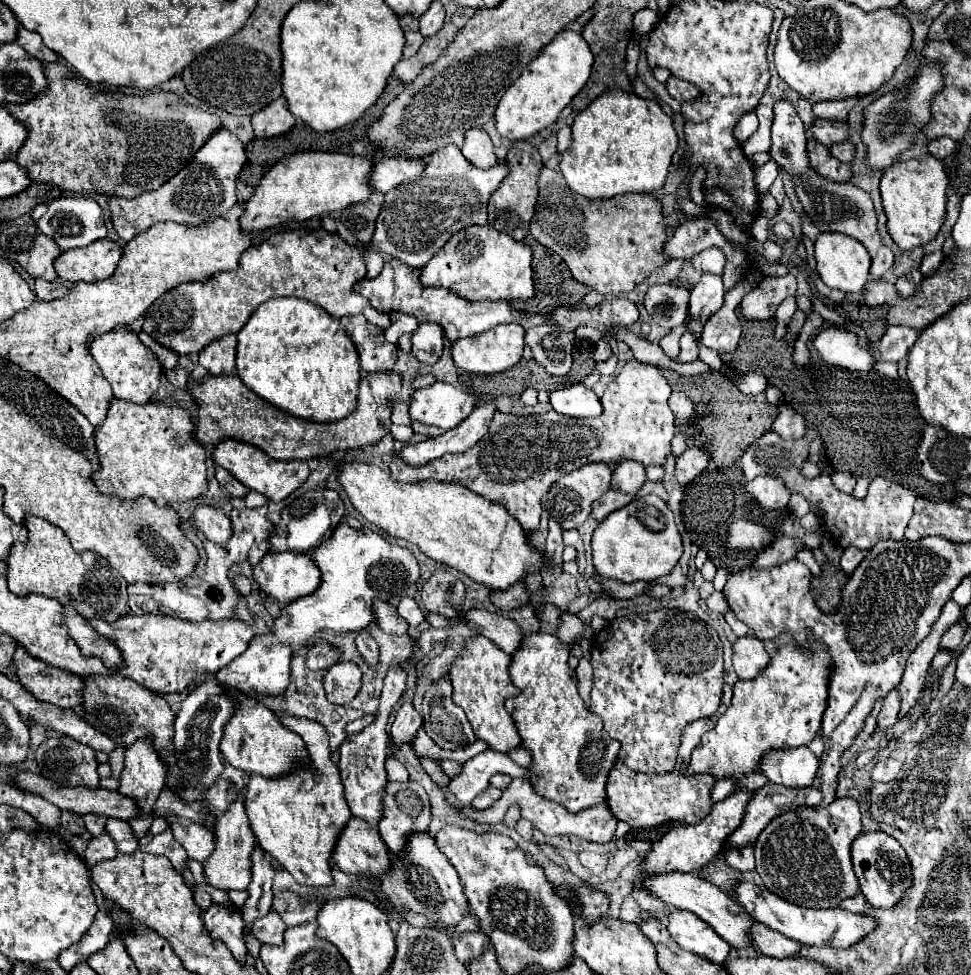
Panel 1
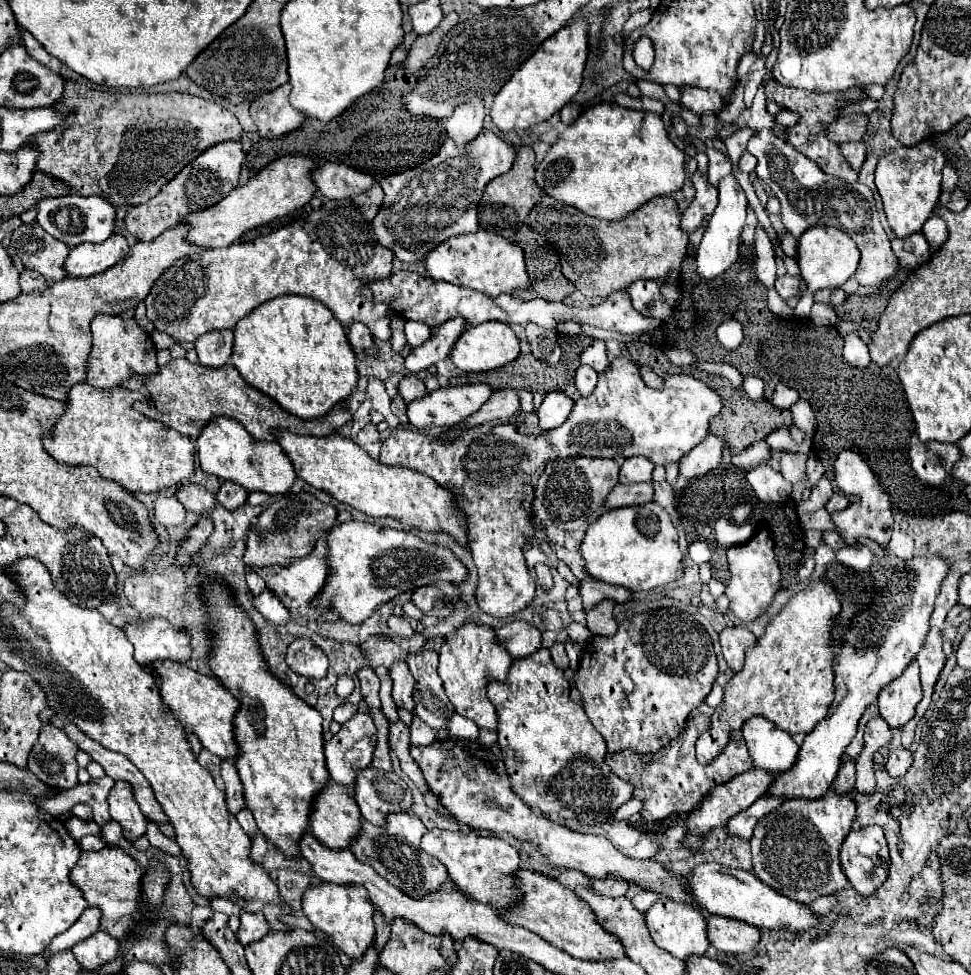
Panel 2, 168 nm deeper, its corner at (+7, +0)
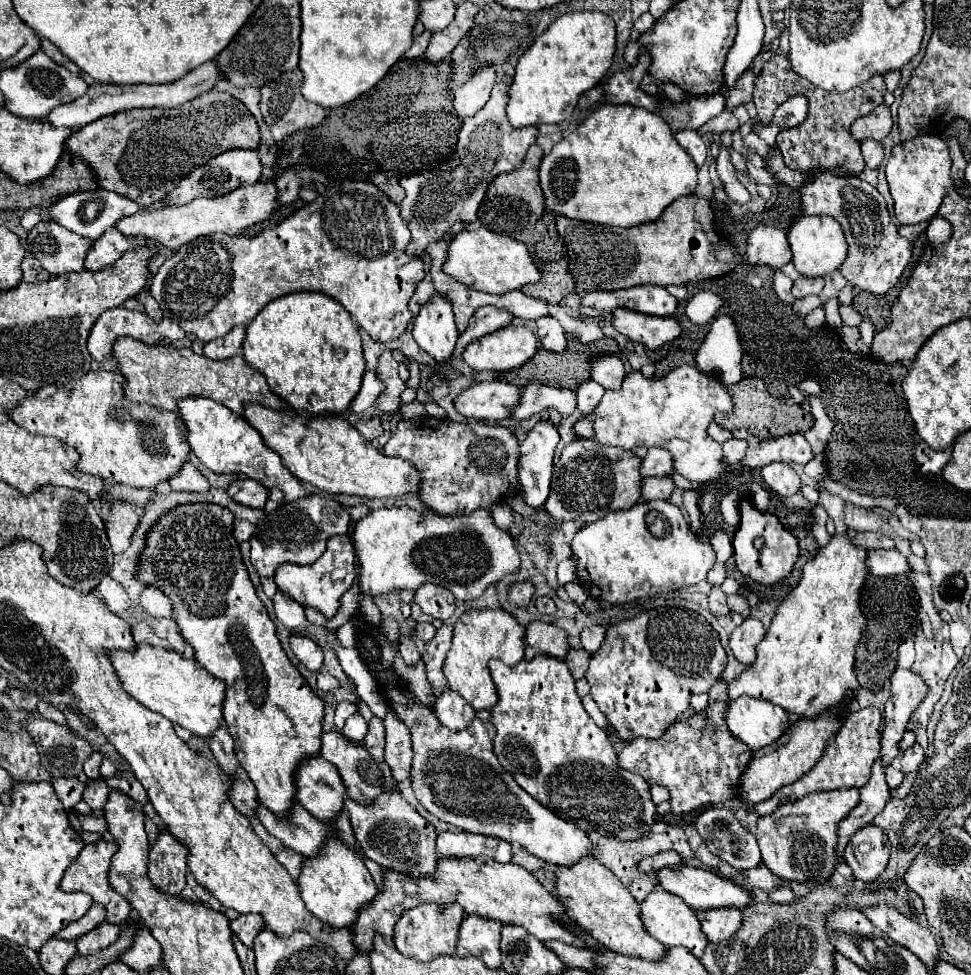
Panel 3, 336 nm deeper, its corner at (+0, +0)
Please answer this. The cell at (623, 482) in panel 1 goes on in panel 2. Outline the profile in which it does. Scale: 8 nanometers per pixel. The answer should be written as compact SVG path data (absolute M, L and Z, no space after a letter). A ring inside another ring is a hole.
M630 457L620 467L620 483L630 485L630 483L650 481L652 469L654 469L654 465L646 457Z

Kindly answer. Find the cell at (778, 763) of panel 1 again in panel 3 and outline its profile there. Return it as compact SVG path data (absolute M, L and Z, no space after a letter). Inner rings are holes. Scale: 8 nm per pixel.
M739 697L727 701L725 721L729 731L751 751L777 741L789 727L785 709L757 697Z

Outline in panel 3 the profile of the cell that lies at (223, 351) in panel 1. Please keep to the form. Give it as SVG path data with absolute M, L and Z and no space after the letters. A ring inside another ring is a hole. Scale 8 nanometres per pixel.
M235 327L233 331L229 331L229 335L205 343L203 355L209 357L209 359L215 359L215 361L229 359L229 357L233 357L241 351L243 339L245 339L245 327Z

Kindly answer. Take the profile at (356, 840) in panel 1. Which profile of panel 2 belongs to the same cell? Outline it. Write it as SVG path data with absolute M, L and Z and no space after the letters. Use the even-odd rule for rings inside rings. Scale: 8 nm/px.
M330 781L314 801L310 817L312 835L328 849L350 849L362 831L362 813L346 787Z

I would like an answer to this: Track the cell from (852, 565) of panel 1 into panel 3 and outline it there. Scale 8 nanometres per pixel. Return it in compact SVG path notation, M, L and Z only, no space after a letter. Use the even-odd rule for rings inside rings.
M877 549L877 551L869 551L867 557L867 565L871 569L873 575L877 577L885 577L885 575L903 575L911 569L907 557L903 553L899 553L897 549Z

